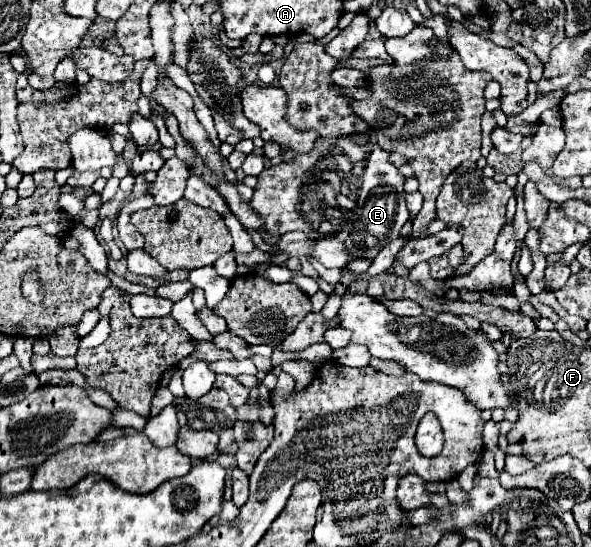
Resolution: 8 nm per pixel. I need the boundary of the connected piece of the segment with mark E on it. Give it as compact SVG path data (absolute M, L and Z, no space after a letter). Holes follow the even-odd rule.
M298 43L292 53L284 57L278 81L290 99L288 121L298 129L310 127L322 135L308 155L298 155L294 163L282 163L262 171L250 203L262 215L266 231L276 237L290 231L304 231L314 237L334 237L350 243L350 255L374 259L386 243L400 235L402 225L410 217L404 191L406 177L390 163L390 153L378 147L378 139L374 139L370 125L350 111L354 99L336 91L330 73L340 65L342 63L332 59L320 43ZM344 161L352 171L352 177L348 177L348 183L352 181L352 203L346 207L334 203L334 199L324 193L324 183L320 183L320 177L326 171L334 169L338 177L340 173L344 175ZM376 189L394 189L394 197L392 193L376 195Z

